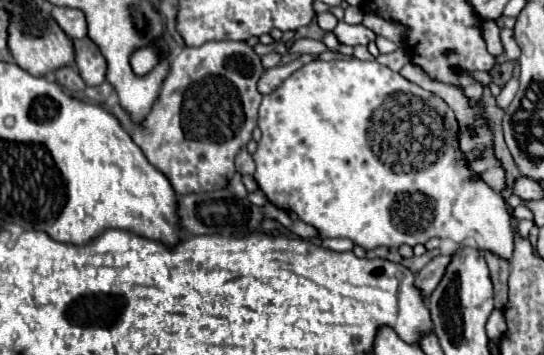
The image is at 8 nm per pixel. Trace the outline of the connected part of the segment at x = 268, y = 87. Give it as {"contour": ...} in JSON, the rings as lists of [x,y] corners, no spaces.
{"contour":[[[301,54],[297,60],[293,60],[293,62],[285,64],[285,66],[275,66],[275,68],[267,70],[267,72],[263,74],[263,78],[259,80],[259,84],[257,84],[259,92],[261,92],[261,94],[273,92],[285,78],[289,78],[295,70],[299,70],[299,68],[301,68],[303,64],[307,64],[307,62],[313,62],[315,58],[317,58],[315,54]]]}

